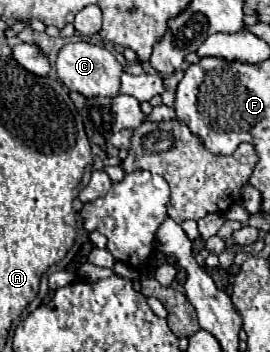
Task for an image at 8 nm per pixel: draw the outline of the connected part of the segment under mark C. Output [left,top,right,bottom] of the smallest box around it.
[57,41,123,97]

